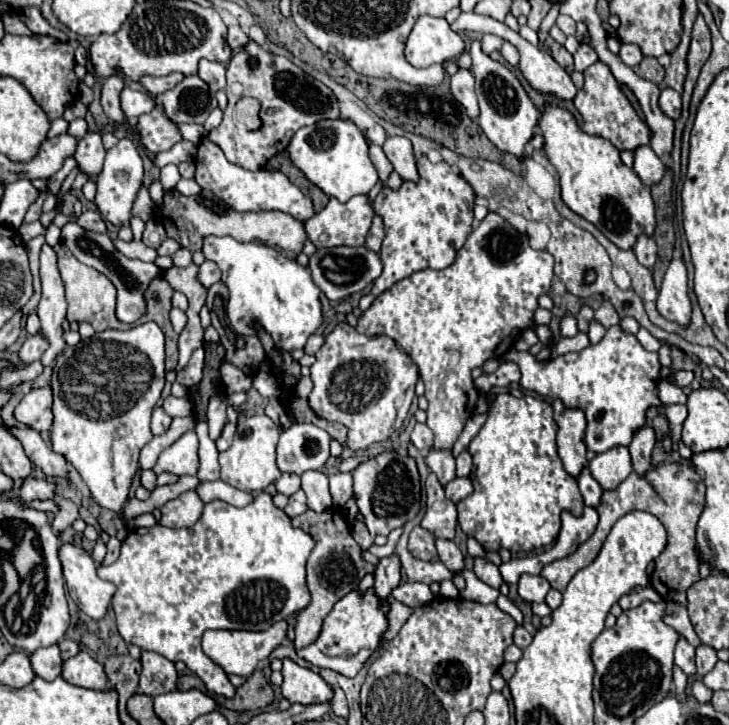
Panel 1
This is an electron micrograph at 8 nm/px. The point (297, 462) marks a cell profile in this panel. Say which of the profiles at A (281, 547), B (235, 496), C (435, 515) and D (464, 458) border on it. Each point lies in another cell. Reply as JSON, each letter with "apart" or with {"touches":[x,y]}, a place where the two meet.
{"A":"apart","B":"apart","C":"apart","D":"apart"}

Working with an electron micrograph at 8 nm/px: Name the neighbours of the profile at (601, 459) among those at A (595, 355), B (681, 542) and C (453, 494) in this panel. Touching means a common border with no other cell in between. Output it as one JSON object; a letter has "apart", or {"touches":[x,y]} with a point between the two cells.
{"A":{"touches":[611,447]},"B":{"touches":[619,483]},"C":"apart"}

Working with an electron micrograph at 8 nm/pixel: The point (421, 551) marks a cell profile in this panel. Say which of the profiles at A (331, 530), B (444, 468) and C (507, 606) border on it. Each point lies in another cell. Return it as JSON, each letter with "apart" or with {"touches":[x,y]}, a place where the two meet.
{"A":"apart","B":"apart","C":"apart"}

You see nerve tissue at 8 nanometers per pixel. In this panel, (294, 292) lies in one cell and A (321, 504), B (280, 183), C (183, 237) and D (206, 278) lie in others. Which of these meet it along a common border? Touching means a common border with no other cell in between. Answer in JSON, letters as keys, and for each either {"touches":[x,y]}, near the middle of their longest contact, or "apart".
{"A":"apart","B":"apart","C":{"touches":[246,242]},"D":{"touches":[217,266]}}

